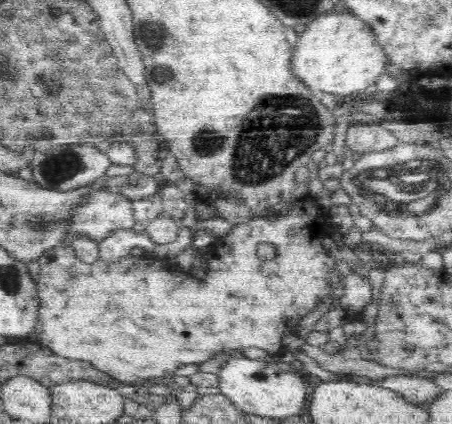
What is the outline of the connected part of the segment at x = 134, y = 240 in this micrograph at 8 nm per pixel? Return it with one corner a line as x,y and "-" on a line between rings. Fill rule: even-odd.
133,229
111,231
109,237
99,242
99,257
103,261
115,263
130,255
135,247
151,251
151,238
146,233
138,233

